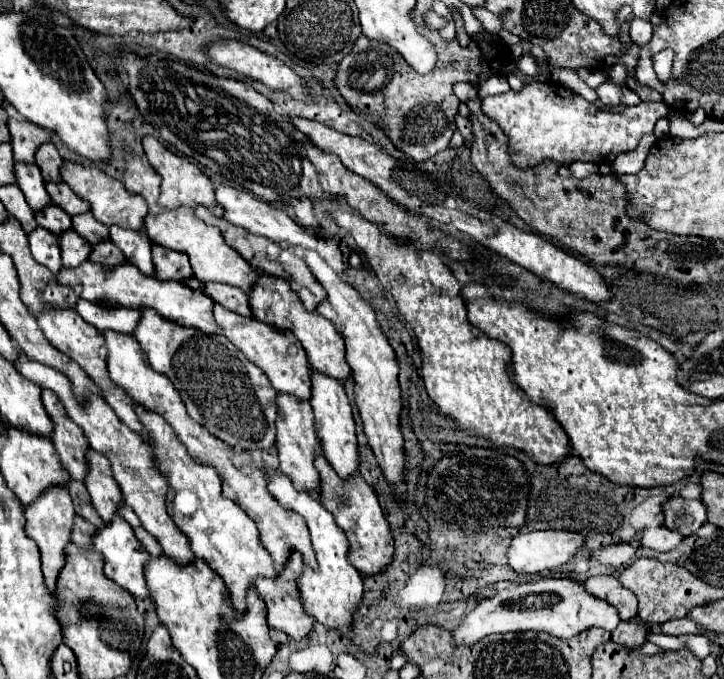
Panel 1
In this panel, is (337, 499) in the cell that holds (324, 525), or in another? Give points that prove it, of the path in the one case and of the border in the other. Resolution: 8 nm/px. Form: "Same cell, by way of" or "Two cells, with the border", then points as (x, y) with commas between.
Two cells, with the border (316, 495), (321, 501), (321, 506), (328, 510), (330, 515), (333, 515), (337, 526), (342, 528), (346, 534), (349, 545), (349, 560), (362, 575)

